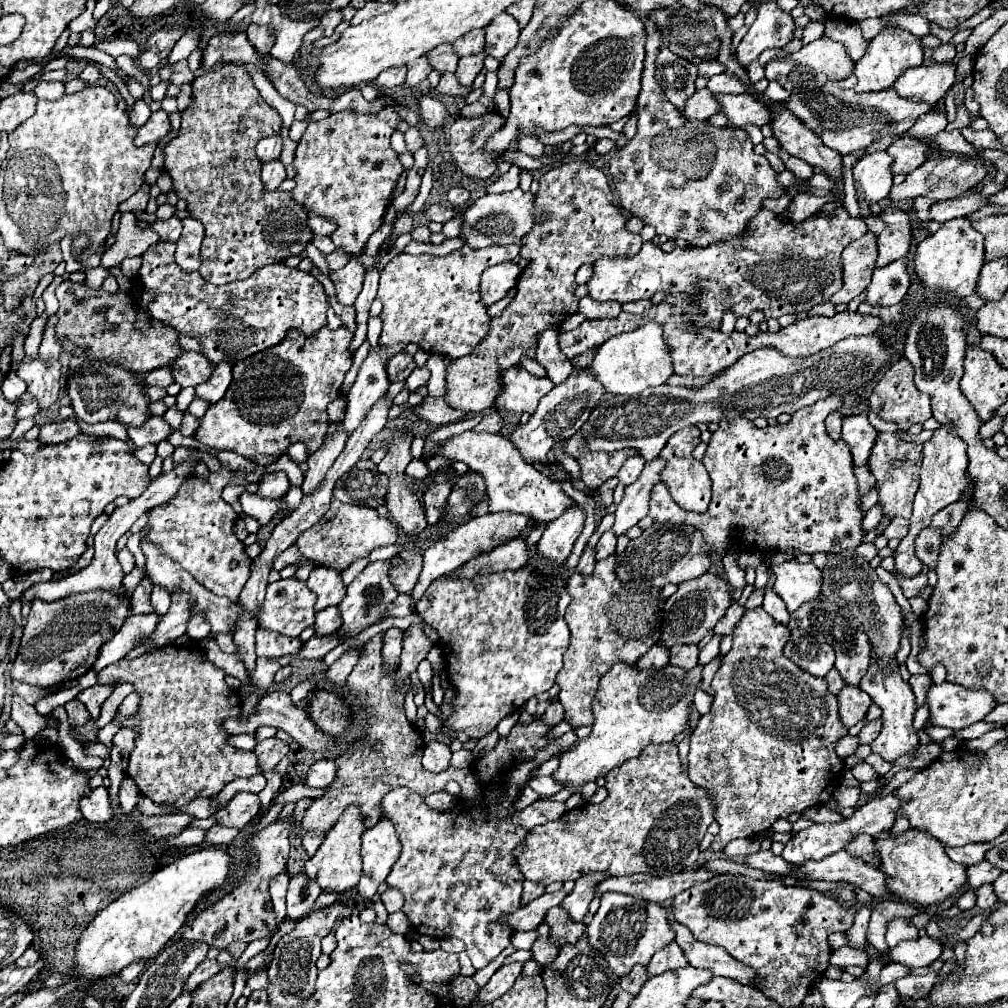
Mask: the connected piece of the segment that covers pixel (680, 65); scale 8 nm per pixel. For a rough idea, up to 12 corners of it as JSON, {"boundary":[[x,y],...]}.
{"boundary":[[668,49],[656,55],[656,81],[682,107],[696,91],[696,65]]}

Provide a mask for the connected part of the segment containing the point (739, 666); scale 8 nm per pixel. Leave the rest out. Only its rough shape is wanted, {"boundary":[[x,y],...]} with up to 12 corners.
{"boundary":[[762,607],[734,627],[688,775],[722,851],[824,803],[848,729]]}

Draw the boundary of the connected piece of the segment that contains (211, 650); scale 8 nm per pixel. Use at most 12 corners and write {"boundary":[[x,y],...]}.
{"boundary":[[216,642],[205,646],[207,659],[240,686],[248,681],[244,664],[236,655],[226,654]]}

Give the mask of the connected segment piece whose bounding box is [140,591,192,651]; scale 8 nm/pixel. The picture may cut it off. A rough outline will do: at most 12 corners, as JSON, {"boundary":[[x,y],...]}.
{"boundary":[[174,591],[168,613],[140,645],[150,651],[182,637],[190,619],[188,595]]}

